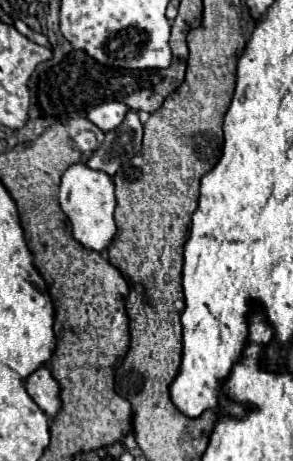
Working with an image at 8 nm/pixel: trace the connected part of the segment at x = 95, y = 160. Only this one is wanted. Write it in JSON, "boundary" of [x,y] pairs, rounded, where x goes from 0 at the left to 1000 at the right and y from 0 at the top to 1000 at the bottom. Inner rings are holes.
{"boundary":[[[444,241],[430,258],[382,284],[362,289],[355,310],[314,332],[294,349],[307,367],[362,371],[362,380],[389,384],[410,367],[410,345],[457,341],[485,319],[485,267],[471,262],[464,241]]]}

